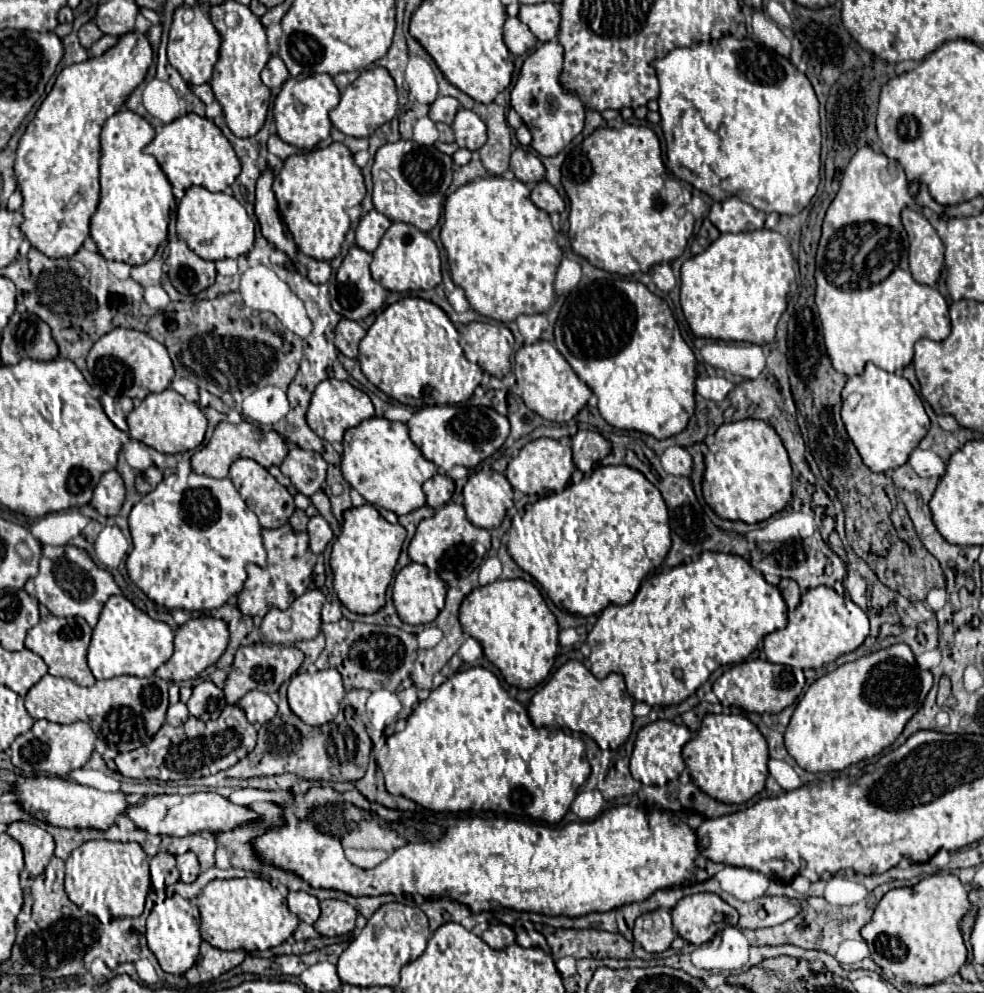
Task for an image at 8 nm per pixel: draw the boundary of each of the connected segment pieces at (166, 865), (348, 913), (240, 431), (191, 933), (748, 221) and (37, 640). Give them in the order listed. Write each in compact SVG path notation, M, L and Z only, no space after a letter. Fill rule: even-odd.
M160 852L149 862L151 886L154 890L164 890L167 886L180 881L180 873L176 866L175 857L167 852Z
M323 900L321 916L313 924L321 936L343 936L355 930L357 910L341 900Z
M219 422L209 444L191 456L191 466L193 466L193 472L197 474L205 474L211 478L225 478L229 474L231 464L239 458L253 458L261 466L269 468L269 466L279 466L287 454L289 454L289 448L275 430L261 430L257 424L251 424L251 422L241 422L241 424Z
M174 894L165 898L163 902L155 904L149 918L147 918L147 944L149 950L157 956L161 968L169 974L185 974L199 956L199 944L201 944L201 930L199 922L195 918L193 906L189 900Z
M733 196L723 202L713 202L709 220L719 232L751 232L763 228L765 212Z
M47 616L45 620L41 620L37 626L33 626L27 632L25 646L45 660L51 676L69 678L69 680L77 682L79 686L93 686L95 676L91 674L89 664L87 664L87 648L89 648L89 642L91 642L91 632L93 632L91 626L83 618L79 618L79 620L73 618L71 624L69 624L67 618Z

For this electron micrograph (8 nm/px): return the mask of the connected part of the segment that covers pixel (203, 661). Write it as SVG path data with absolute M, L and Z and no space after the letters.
M199 616L199 618L187 620L183 626L179 626L175 630L175 652L173 652L173 656L163 666L159 666L155 676L163 678L163 680L171 680L171 682L185 682L185 680L195 678L199 672L213 666L221 658L221 654L225 652L225 648L229 644L229 638L231 638L229 626L221 618Z

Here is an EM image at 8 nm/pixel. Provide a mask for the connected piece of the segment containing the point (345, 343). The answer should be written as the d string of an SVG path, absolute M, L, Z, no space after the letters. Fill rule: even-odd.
M343 318L335 330L335 346L347 358L357 358L359 342L363 340L363 336L365 336L365 330L357 322Z

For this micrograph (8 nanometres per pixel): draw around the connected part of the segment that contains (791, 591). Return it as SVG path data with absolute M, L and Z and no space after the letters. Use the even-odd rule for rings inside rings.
M789 578L781 580L779 582L779 590L781 590L781 594L783 594L789 610L795 610L801 604L801 588L797 586L795 580L789 580Z

